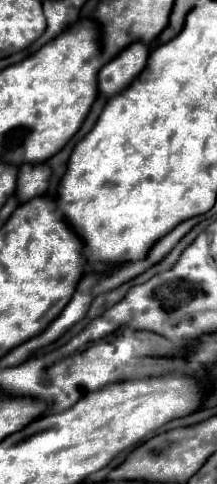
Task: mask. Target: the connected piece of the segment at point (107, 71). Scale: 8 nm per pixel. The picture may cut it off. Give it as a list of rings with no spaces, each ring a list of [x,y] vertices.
[[[135,43],[111,59],[99,73],[99,93],[103,97],[113,97],[133,83],[149,59],[149,45]]]

